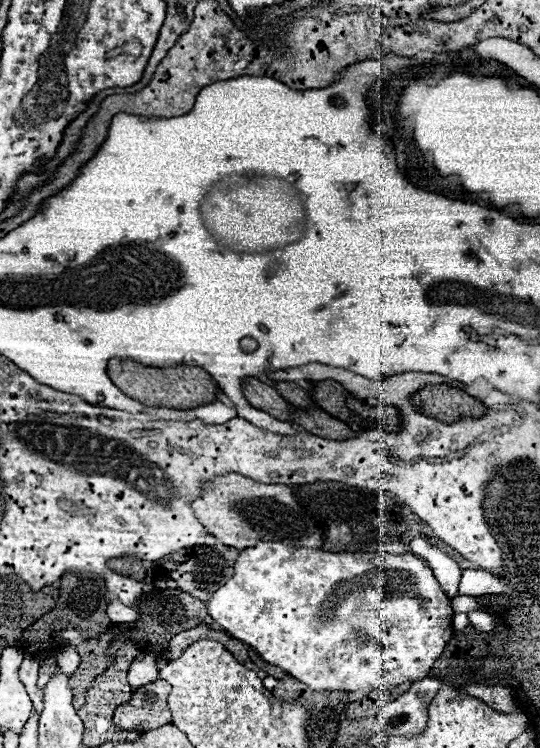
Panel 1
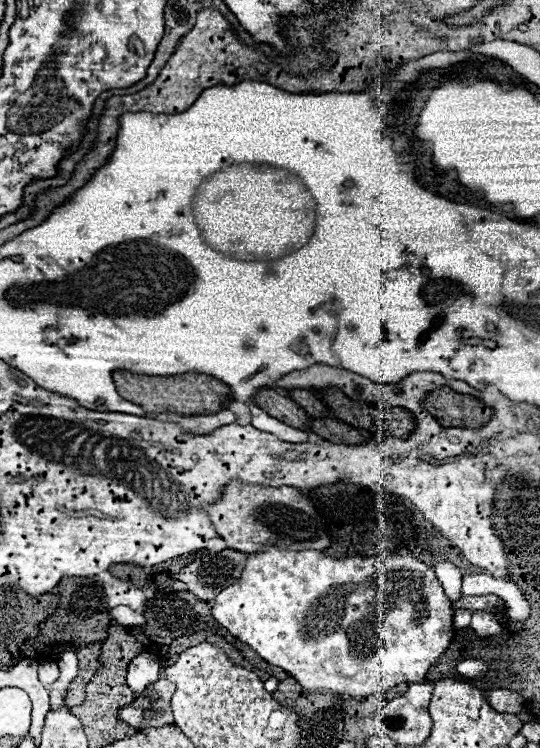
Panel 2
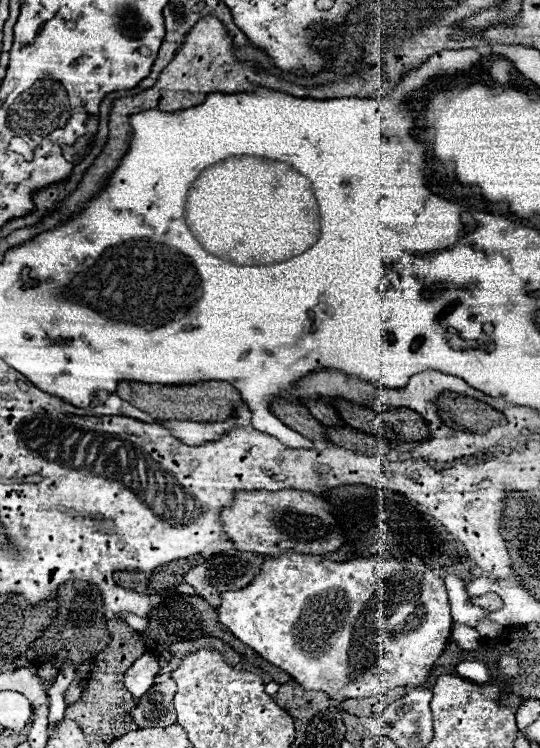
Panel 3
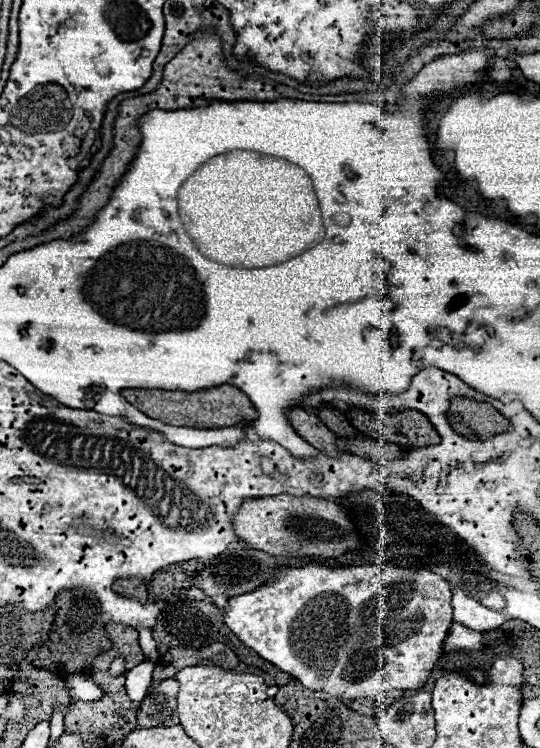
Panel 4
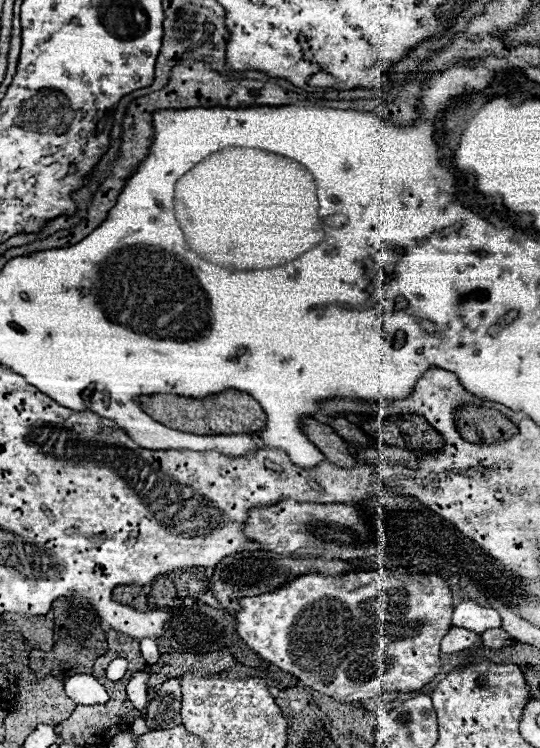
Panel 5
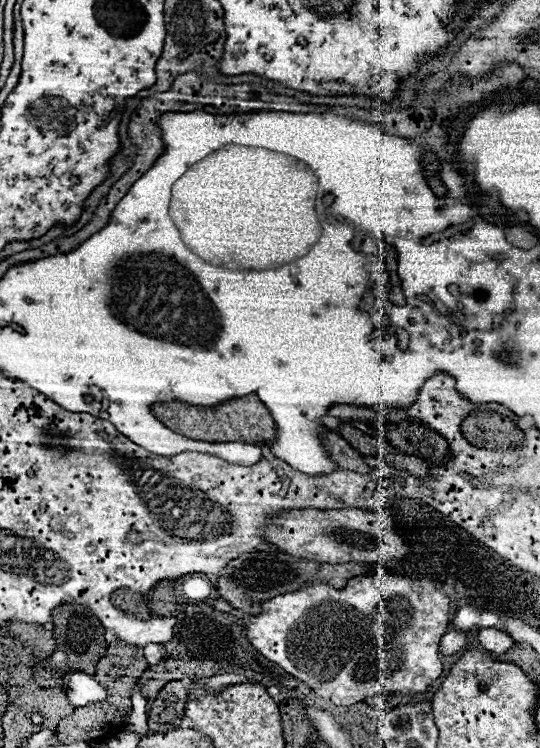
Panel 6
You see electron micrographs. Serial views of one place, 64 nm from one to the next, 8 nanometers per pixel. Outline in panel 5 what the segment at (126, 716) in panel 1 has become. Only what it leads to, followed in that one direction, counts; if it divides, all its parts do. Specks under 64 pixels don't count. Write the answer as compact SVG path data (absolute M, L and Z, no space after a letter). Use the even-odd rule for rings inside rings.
M168 680L158 690L154 700L148 702L146 708L146 726L150 730L164 730L180 726L180 706L182 706L182 682Z

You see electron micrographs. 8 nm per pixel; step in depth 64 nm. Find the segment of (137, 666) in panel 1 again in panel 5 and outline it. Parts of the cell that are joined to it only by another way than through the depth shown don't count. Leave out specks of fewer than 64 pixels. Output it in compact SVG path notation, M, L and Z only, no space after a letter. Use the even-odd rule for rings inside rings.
M140 670L138 674L132 676L132 680L128 682L128 698L132 700L134 708L140 712L140 720L144 720L144 710L148 704L148 694L146 694L146 670Z

